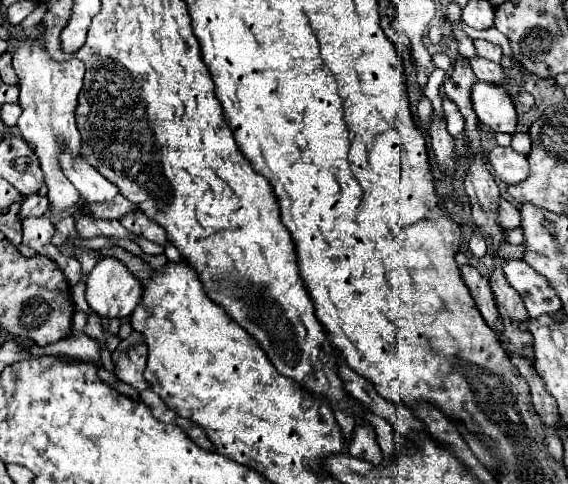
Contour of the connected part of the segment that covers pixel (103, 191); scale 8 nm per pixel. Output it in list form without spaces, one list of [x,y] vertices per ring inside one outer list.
[[[61,153],[61,171],[65,171],[65,177],[87,203],[103,203],[117,195],[117,187],[93,169],[85,157],[69,157],[69,153]]]

